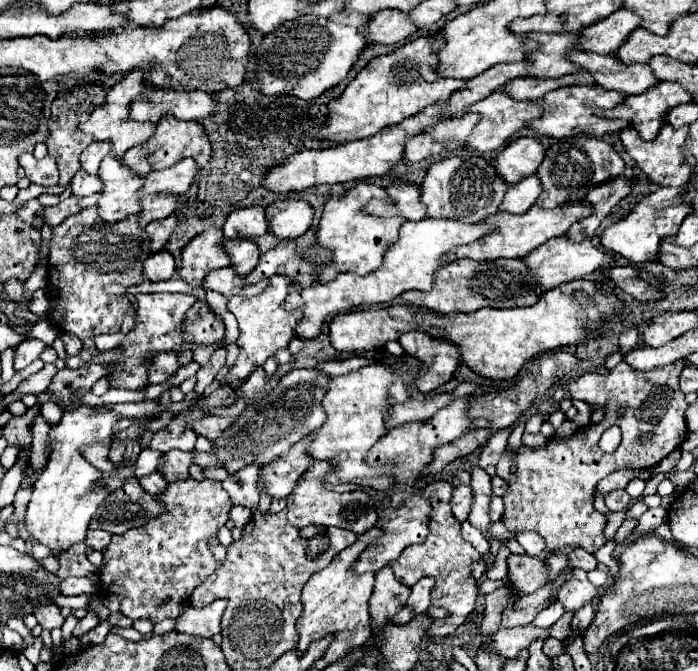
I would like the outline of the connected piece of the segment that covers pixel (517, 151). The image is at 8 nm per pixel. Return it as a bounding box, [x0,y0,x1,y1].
[493,137,545,183]

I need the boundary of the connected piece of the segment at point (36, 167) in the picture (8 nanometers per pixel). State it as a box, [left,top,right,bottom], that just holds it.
[19,153,59,187]

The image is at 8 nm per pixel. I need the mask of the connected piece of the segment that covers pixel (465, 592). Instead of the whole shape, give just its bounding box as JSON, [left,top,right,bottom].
[391,481,481,637]

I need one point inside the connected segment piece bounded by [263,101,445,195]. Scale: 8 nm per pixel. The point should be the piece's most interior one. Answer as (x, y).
(371, 156)

